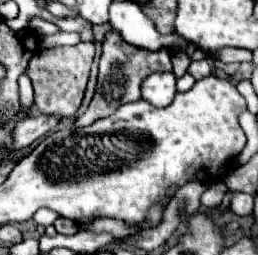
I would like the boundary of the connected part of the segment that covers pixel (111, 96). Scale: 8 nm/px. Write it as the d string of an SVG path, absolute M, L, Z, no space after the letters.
M117 32L107 34L105 42L103 42L103 54L101 54L101 62L99 62L99 80L97 80L97 92L87 108L87 112L83 116L77 118L75 126L83 128L83 126L91 126L93 122L111 116L119 104L127 104L127 102L135 102L141 98L141 82L153 74L153 72L171 72L171 54L167 48L163 48L161 52L145 52L145 50L137 50L129 44L121 42L121 36Z

